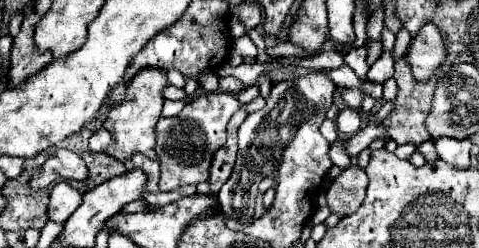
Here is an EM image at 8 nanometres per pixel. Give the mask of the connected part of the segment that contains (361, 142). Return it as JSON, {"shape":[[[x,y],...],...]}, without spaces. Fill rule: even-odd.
{"shape":[[[383,122],[363,126],[355,136],[347,138],[347,152],[349,152],[349,156],[357,156],[357,154],[359,154],[361,150],[365,150],[373,140],[387,136],[387,130],[389,130],[389,128],[387,128]]]}

